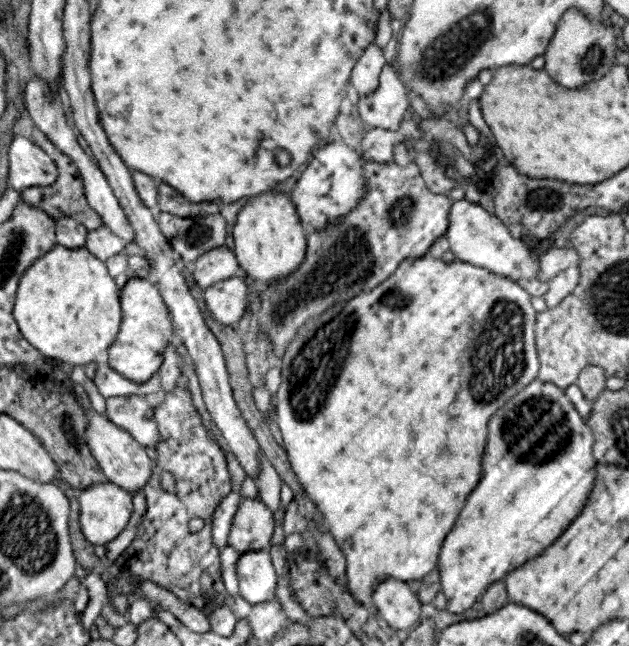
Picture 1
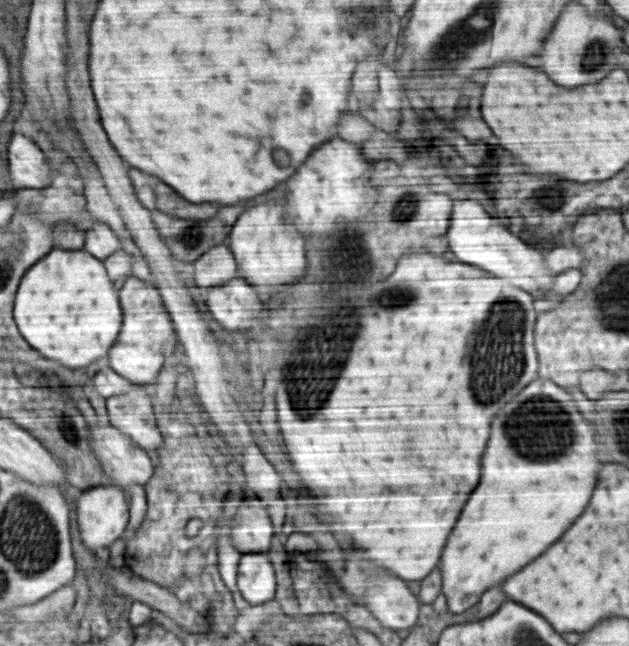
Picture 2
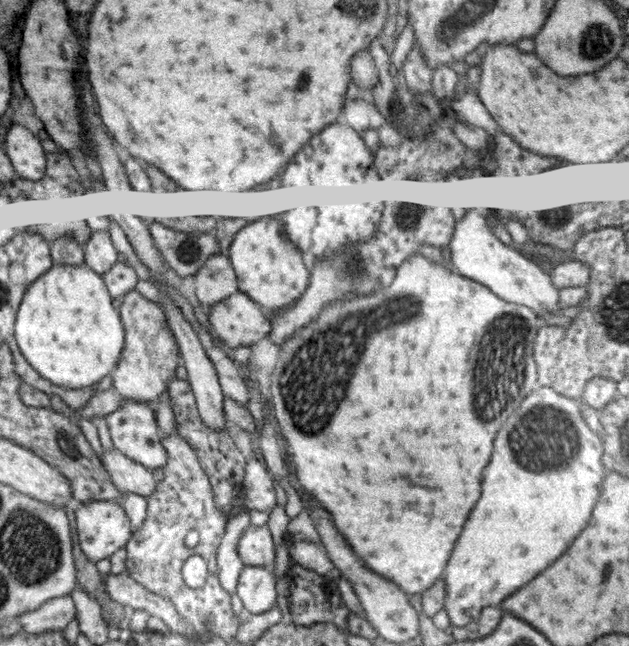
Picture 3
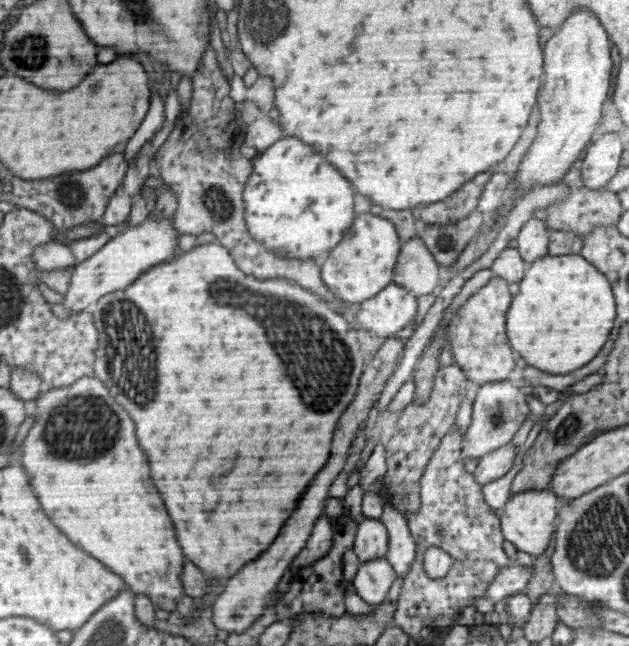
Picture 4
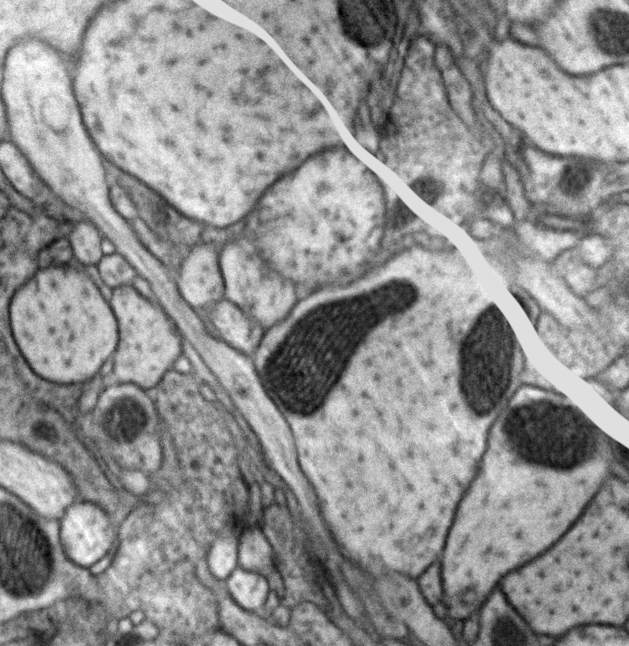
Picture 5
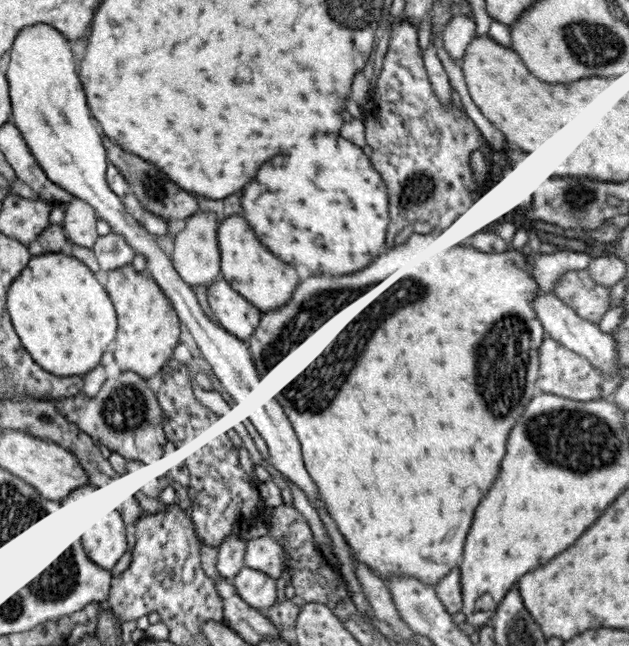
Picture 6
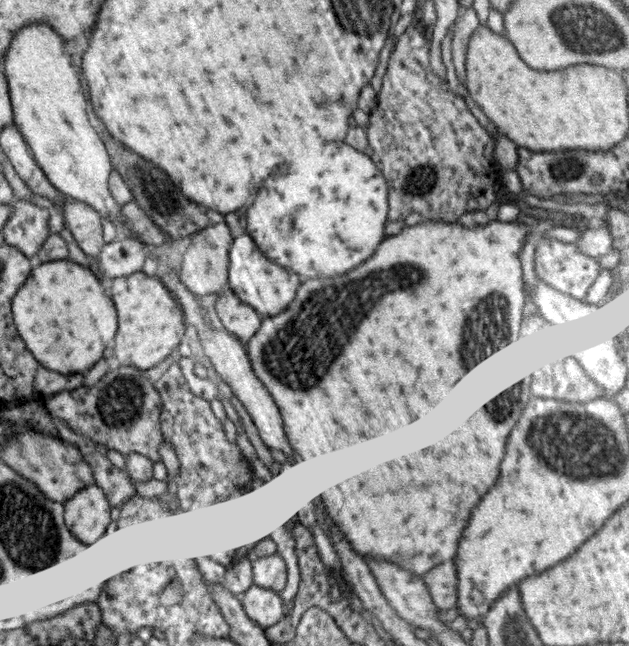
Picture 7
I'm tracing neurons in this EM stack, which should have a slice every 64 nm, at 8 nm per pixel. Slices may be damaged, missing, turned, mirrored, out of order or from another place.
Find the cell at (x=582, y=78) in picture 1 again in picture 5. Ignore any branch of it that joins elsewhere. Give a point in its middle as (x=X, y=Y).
(x=592, y=27)

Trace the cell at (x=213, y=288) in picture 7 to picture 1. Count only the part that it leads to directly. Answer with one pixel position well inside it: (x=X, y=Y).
(x=217, y=264)

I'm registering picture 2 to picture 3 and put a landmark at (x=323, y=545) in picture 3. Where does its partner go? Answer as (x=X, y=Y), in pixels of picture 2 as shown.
(x=322, y=532)

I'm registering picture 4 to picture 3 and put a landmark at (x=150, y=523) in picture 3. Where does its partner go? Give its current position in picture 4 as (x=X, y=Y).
(x=479, y=512)

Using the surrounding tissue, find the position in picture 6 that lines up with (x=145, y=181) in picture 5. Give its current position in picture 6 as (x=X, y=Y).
(x=144, y=158)

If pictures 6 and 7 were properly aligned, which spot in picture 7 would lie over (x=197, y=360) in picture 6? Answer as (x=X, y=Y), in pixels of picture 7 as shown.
(x=197, y=354)

